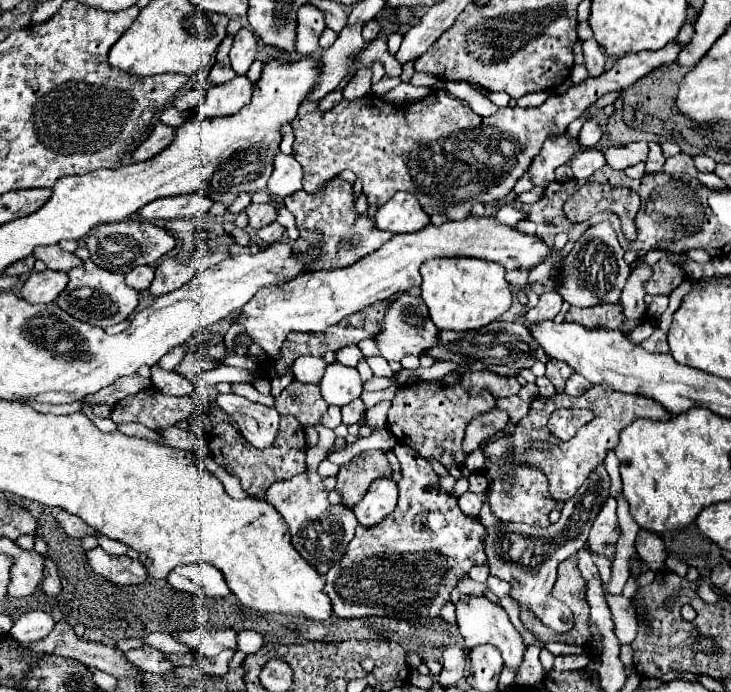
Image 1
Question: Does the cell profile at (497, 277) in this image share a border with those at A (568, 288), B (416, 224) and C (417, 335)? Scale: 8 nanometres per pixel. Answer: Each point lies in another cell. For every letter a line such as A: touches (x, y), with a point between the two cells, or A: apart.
A: apart
B: apart
C: touches (429, 315)

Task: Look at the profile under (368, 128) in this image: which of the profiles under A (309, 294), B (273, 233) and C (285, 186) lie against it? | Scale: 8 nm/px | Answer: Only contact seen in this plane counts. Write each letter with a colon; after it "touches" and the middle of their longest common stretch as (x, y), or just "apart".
A: touches (458, 220)
B: apart
C: touches (301, 168)

